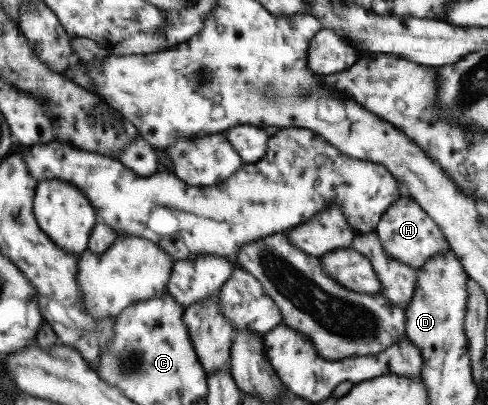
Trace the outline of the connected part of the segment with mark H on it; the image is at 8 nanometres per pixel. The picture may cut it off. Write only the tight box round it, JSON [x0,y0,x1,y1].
[374,195,449,268]

